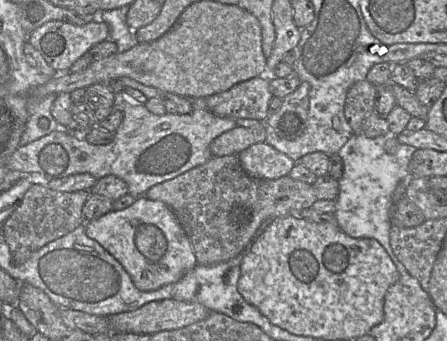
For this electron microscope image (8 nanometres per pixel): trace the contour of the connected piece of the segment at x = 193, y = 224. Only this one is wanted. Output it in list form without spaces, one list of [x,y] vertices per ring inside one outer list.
[[[236,154],[212,156],[204,164],[152,186],[144,195],[150,200],[165,203],[171,209],[190,240],[197,263],[203,266],[224,263],[235,258],[251,246],[264,221],[287,215],[299,216],[302,210],[310,208],[317,200],[311,184],[295,180],[289,175],[278,179],[252,177],[243,169]]]

